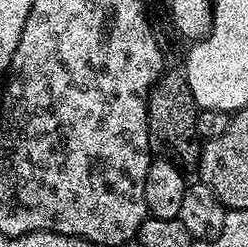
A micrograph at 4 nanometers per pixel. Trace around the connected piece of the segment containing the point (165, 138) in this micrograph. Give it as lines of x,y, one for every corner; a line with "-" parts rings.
163,70
162,76
150,90
148,105
148,133
150,146
161,158
169,159
183,169
193,168
202,155
203,140
198,137
196,117
199,106
188,89
185,70

